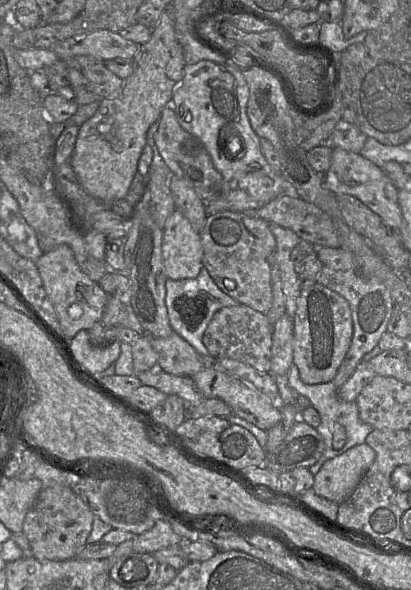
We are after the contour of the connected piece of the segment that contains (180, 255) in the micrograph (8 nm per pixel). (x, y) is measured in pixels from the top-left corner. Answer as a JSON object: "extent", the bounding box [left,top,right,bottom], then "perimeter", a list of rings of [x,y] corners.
{"extent":[162,209,203,279],"perimeter":[[[175,209],[162,229],[162,258],[168,279],[191,279],[203,267],[203,247],[200,232]]]}

